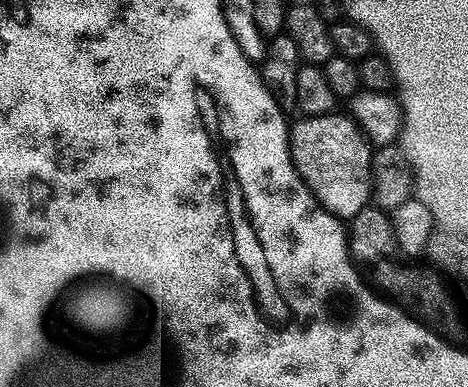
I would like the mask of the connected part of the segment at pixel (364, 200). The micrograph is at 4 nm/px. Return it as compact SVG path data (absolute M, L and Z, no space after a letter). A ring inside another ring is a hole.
M333 113L330 115L310 115L300 117L297 123L291 124L288 133L288 148L292 163L296 166L296 172L302 177L302 181L312 191L312 196L341 221L351 221L360 211L369 206L372 197L372 152L364 134L360 132L360 126L347 114Z

